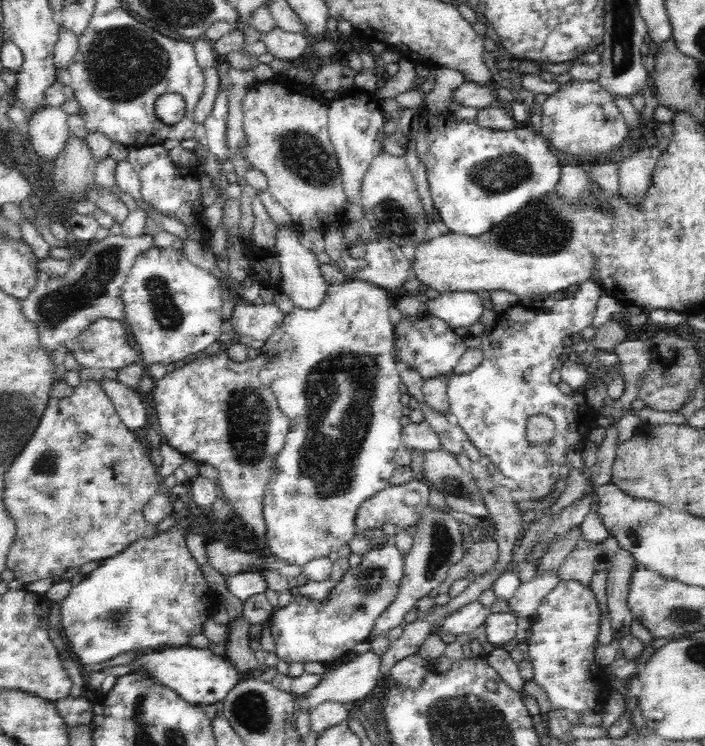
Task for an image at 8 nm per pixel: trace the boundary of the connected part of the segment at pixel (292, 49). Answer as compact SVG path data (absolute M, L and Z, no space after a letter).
M276 22L261 32L261 39L274 58L280 60L300 59L308 48L308 40L303 31L284 29Z

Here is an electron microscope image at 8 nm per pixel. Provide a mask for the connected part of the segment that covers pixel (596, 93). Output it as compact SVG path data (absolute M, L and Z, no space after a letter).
M571 79L560 85L559 90L542 104L537 123L543 136L561 155L570 154L583 161L591 154L607 156L608 150L611 154L618 154L630 131L622 113L612 104L611 94L602 88L599 81L580 82Z

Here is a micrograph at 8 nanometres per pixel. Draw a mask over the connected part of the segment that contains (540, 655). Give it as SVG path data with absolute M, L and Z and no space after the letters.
M562 579L554 590L542 598L530 618L532 627L525 640L528 644L525 657L534 665L534 680L548 693L552 708L570 708L577 713L604 710L603 705L607 695L612 692L612 687L607 679L608 673L596 662L596 641L600 638L604 612L598 604L594 590L578 580Z

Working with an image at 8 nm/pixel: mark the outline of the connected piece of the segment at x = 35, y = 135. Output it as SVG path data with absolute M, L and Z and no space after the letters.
M38 105L30 110L29 143L34 152L51 162L68 138L67 114L60 107Z

